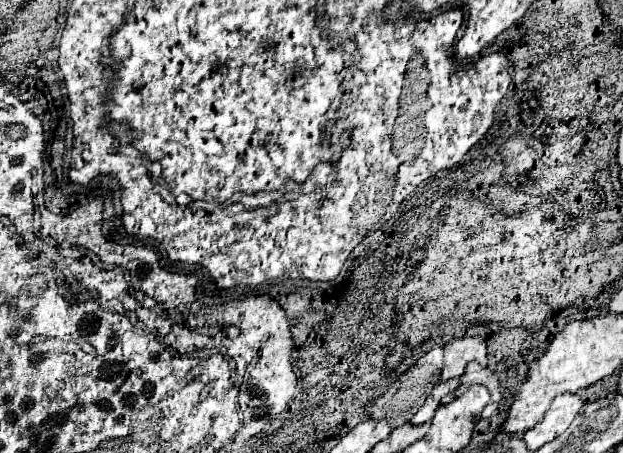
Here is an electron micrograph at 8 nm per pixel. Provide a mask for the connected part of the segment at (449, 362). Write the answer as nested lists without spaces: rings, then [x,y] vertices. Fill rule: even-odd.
[[[464,336],[464,338],[454,338],[444,346],[444,366],[440,380],[446,382],[450,378],[460,378],[464,372],[464,366],[468,362],[476,360],[480,366],[488,364],[486,358],[486,344],[484,338],[480,336]]]

